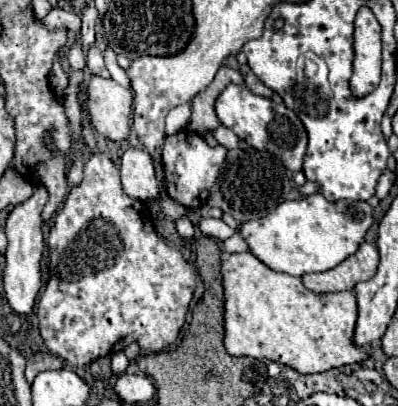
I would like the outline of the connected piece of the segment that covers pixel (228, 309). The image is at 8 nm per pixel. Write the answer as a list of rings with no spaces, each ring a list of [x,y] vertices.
[[[246,251],[224,255],[222,285],[224,347],[230,355],[276,361],[304,375],[360,363],[368,357],[364,347],[352,343],[354,323],[358,319],[354,291],[312,293],[300,277],[272,271]]]

